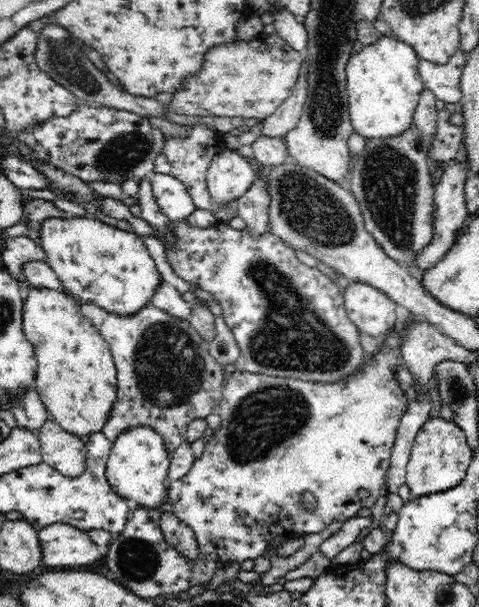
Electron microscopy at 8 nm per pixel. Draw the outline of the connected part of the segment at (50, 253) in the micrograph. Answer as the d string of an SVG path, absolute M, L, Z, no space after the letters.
M90 216L50 218L42 224L37 242L66 290L116 316L138 315L160 287L162 278L154 260L144 242L132 231L109 226Z

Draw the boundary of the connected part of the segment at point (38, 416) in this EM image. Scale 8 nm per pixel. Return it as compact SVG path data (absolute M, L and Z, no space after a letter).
M35 387L26 389L13 400L11 412L17 420L18 427L35 432L50 418L49 412Z

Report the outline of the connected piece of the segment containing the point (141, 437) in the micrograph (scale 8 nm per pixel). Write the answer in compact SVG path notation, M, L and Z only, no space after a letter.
M134 427L120 435L112 443L106 464L106 480L110 490L122 500L134 500L138 507L154 510L162 506L169 496L170 456L162 442L162 435L150 427Z

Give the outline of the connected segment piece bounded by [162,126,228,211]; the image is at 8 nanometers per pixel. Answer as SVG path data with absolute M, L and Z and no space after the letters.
M188 126L186 136L170 136L170 133L163 134L162 152L171 164L169 174L173 178L182 181L190 197L193 198L194 207L198 210L212 211L212 200L207 191L207 170L209 164L213 162L214 156L218 156L226 148L228 147L224 143L224 133L222 133L222 138L218 138L206 126L192 126L192 132L189 132Z

